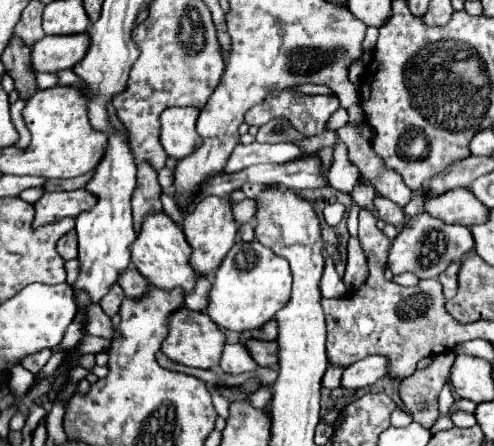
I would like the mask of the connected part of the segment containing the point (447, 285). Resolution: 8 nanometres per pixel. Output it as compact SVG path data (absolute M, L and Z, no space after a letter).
M455 262L443 274L439 274L439 282L443 284L445 298L453 298L457 294L457 274L459 274L459 268L461 268L461 262Z

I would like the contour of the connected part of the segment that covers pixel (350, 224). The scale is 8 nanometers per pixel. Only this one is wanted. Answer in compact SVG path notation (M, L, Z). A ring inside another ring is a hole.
M353 201L351 209L349 211L349 217L347 218L347 228L349 234L351 236L357 237L358 236L358 215L359 215L360 208L359 206Z

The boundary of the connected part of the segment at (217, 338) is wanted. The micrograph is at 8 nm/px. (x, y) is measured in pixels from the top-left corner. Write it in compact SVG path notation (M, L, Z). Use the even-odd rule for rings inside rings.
M181 306L169 316L169 334L163 340L161 350L173 362L193 366L193 368L203 368L203 370L217 370L223 344L225 344L225 334L205 312L195 312L189 310L187 306Z

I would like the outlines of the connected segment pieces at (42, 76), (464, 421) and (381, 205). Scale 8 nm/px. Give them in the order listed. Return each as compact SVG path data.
M37 72L37 82L39 88L51 88L59 84L59 76L55 72Z
M455 411L450 418L458 428L470 428L477 424L473 414L468 414L463 411Z
M375 198L373 204L379 210L379 218L385 224L391 224L395 228L401 228L407 222L407 216L405 216L403 208L401 206L393 206L393 202L389 202L387 198Z

